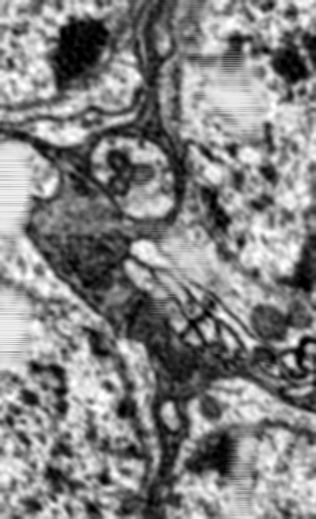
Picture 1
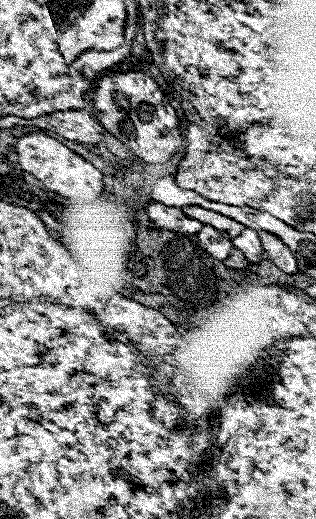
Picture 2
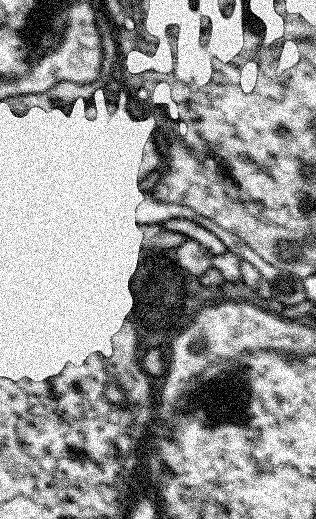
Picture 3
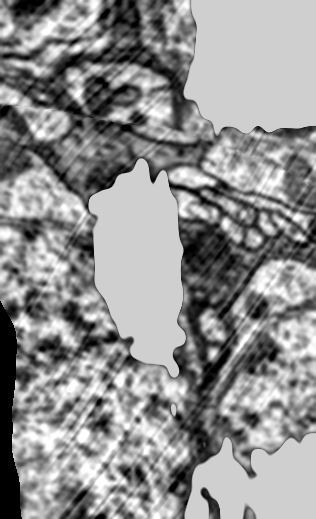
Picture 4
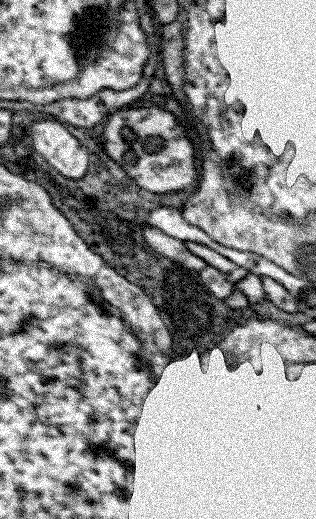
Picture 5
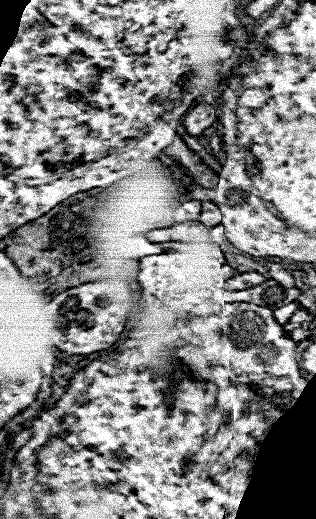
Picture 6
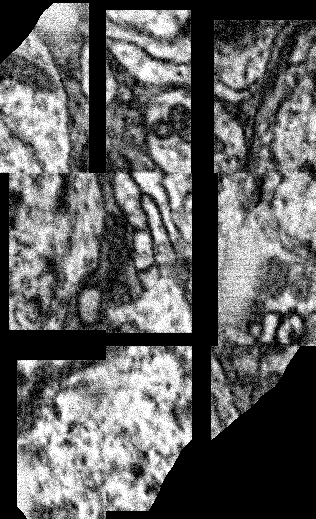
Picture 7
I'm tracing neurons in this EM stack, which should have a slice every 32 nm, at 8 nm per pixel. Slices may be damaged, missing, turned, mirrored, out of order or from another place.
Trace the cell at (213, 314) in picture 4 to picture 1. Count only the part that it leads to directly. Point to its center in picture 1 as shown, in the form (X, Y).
(167, 413)

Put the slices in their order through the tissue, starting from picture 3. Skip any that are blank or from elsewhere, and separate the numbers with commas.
3, 2, 5, 1, 7, 4, 6

